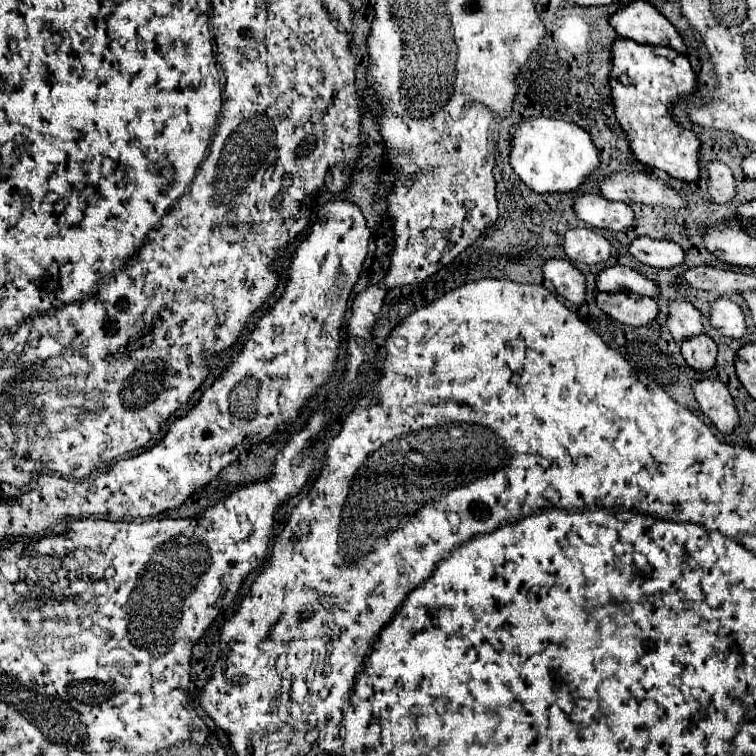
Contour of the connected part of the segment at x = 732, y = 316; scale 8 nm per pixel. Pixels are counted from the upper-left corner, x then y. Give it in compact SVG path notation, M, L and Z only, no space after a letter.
M719 298L711 304L711 324L733 340L743 340L749 334L743 310L729 298Z

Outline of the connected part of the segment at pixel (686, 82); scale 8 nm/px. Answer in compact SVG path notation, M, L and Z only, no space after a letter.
M617 38L613 46L611 90L617 120L627 132L637 160L683 182L697 182L701 140L693 130L677 124L671 114L679 100L689 98L699 90L697 74L693 72L687 56L671 48L643 46L633 40Z

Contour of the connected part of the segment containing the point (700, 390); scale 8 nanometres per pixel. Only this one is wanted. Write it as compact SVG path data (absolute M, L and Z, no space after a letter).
M705 378L693 384L693 392L701 410L709 416L719 432L731 434L739 426L739 414L735 410L733 396L723 382Z

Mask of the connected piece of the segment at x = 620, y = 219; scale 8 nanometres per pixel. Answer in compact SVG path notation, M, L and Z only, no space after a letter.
M583 194L575 200L575 214L579 220L593 228L611 232L627 232L633 226L633 210L623 202L611 202L603 196Z

